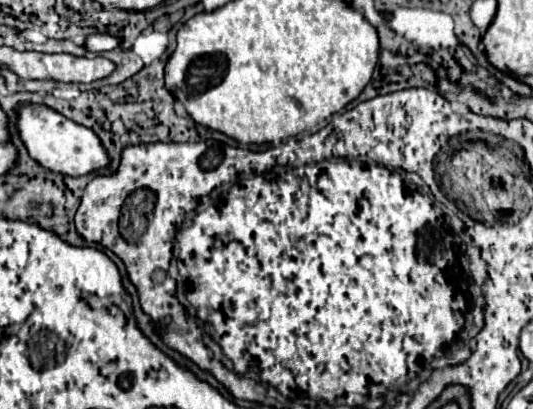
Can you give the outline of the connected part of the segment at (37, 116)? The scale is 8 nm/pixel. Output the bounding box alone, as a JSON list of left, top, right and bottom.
[17,103,109,177]

